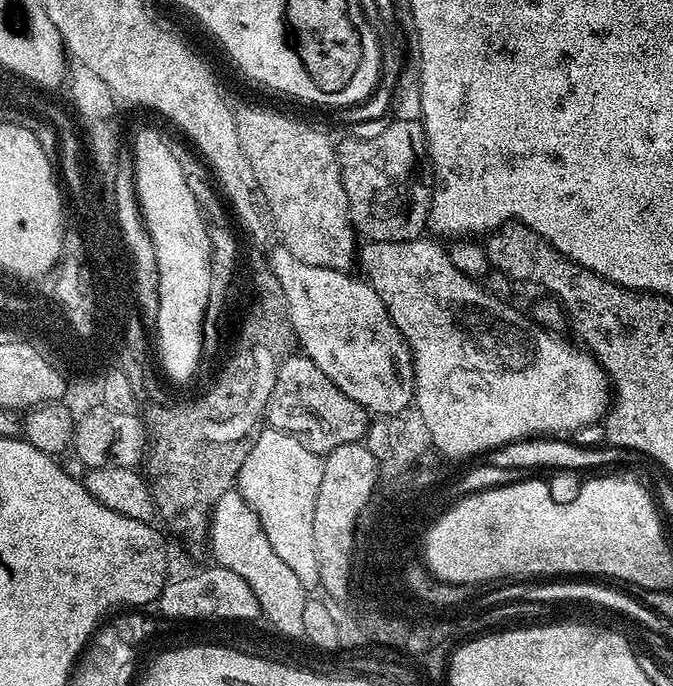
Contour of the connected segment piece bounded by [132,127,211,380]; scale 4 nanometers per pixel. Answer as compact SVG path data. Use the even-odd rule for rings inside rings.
M155 127L144 128L137 134L132 156L136 159L134 200L140 203L138 211L157 255L160 309L154 319L154 348L160 351L160 364L170 379L188 380L195 374L200 364L200 351L204 348L205 299L211 290L207 262L210 238L198 205L185 180L179 177L175 160L157 139Z

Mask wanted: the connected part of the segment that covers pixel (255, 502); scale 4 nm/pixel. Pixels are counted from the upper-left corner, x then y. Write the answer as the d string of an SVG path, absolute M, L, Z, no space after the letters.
M265 430L254 442L238 477L238 490L256 511L266 530L274 554L294 570L298 582L306 590L315 589L320 583L318 550L314 550L314 506L318 502L318 486L322 486L321 457L312 452L288 432Z

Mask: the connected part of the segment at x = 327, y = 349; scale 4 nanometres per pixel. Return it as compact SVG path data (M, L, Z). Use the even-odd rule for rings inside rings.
M276 246L269 254L268 264L280 283L279 291L288 306L292 330L297 334L298 342L306 346L306 356L312 359L314 366L318 366L318 370L322 370L322 374L326 374L326 378L330 378L330 382L334 382L334 386L346 394L346 398L354 398L354 402L377 417L391 418L410 408L414 400L412 352L392 321L388 307L382 298L378 298L367 279L322 266L306 266L283 246Z

